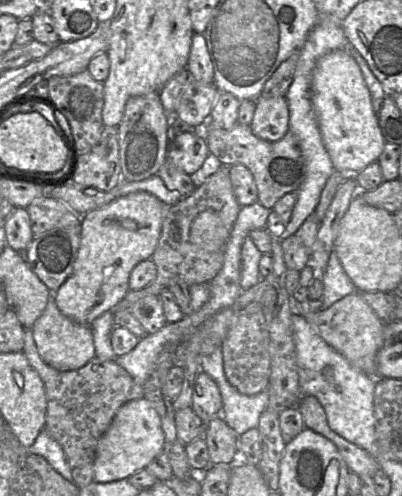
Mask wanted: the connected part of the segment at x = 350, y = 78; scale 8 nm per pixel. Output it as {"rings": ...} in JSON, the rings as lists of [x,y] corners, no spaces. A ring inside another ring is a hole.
{"rings":[[[334,50],[317,61],[311,82],[311,101],[335,171],[356,175],[378,160],[386,142],[361,69],[347,50]]]}

